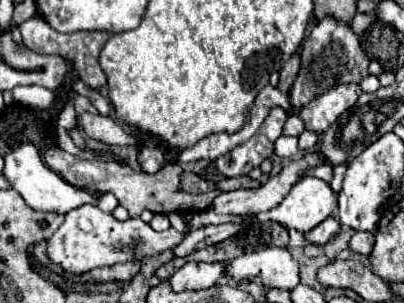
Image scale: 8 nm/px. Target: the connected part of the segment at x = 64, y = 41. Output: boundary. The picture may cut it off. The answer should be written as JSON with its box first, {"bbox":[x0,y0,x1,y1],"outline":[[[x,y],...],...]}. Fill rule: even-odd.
{"bbox":[20,16,112,88],"outline":[[[40,16],[30,18],[28,22],[20,24],[20,32],[22,32],[22,40],[24,46],[36,54],[58,54],[62,58],[68,58],[72,62],[72,66],[76,68],[80,80],[84,84],[88,84],[90,88],[102,88],[106,86],[106,74],[98,64],[98,56],[102,46],[106,44],[106,40],[112,36],[110,32],[72,32],[72,34],[60,34],[56,32],[48,22],[44,22]]]}

